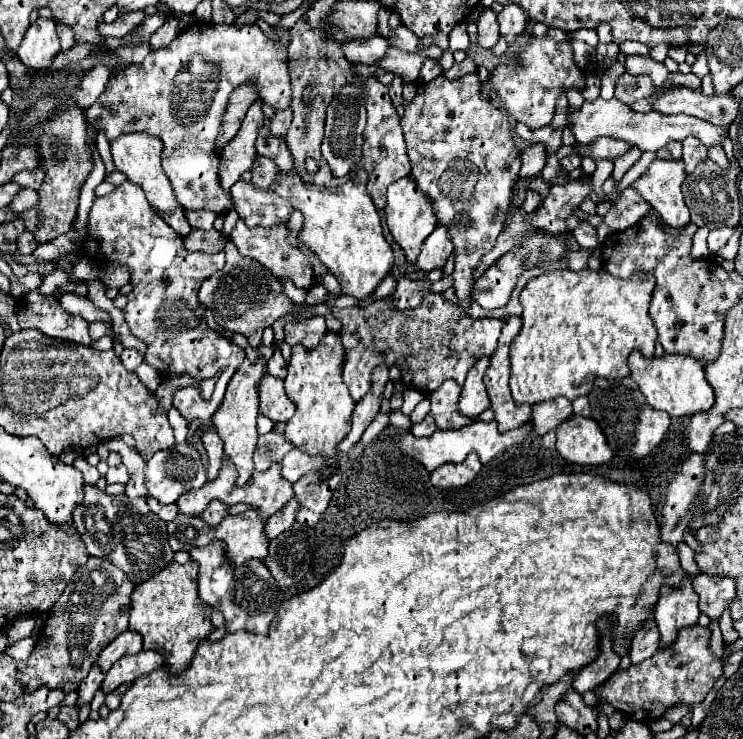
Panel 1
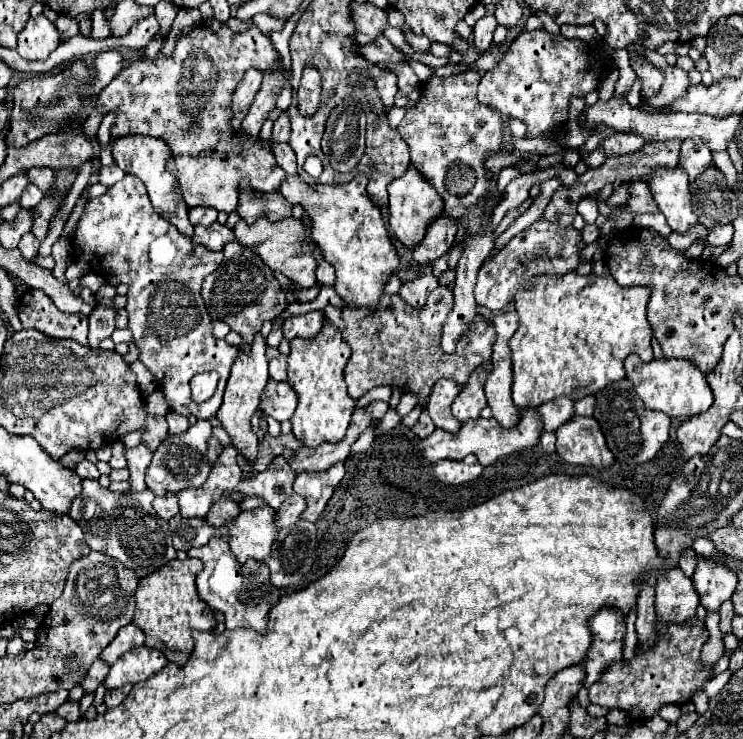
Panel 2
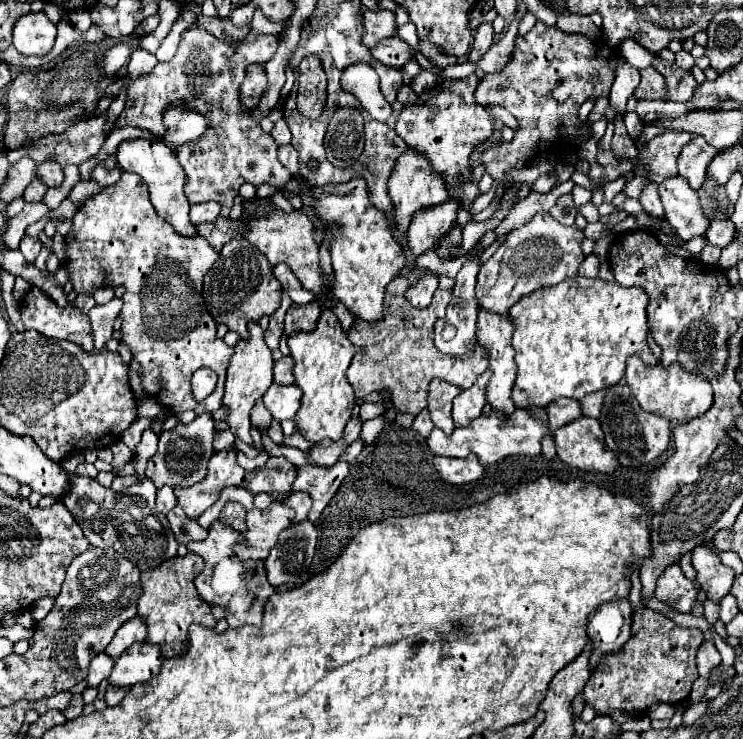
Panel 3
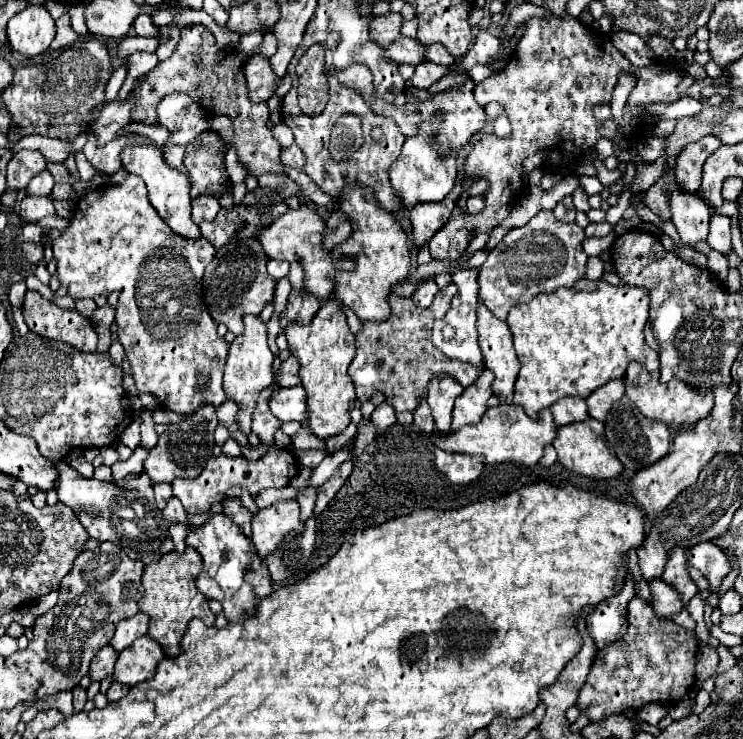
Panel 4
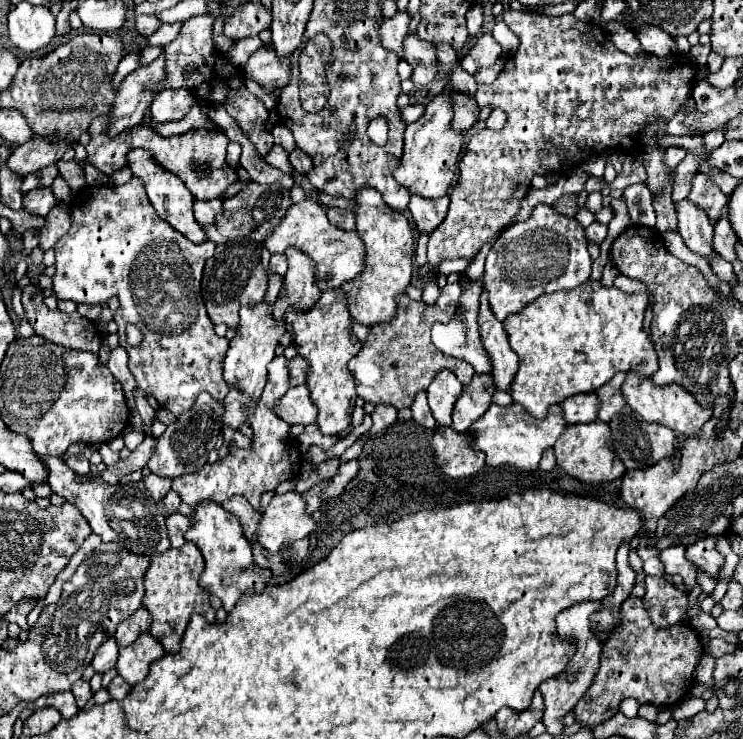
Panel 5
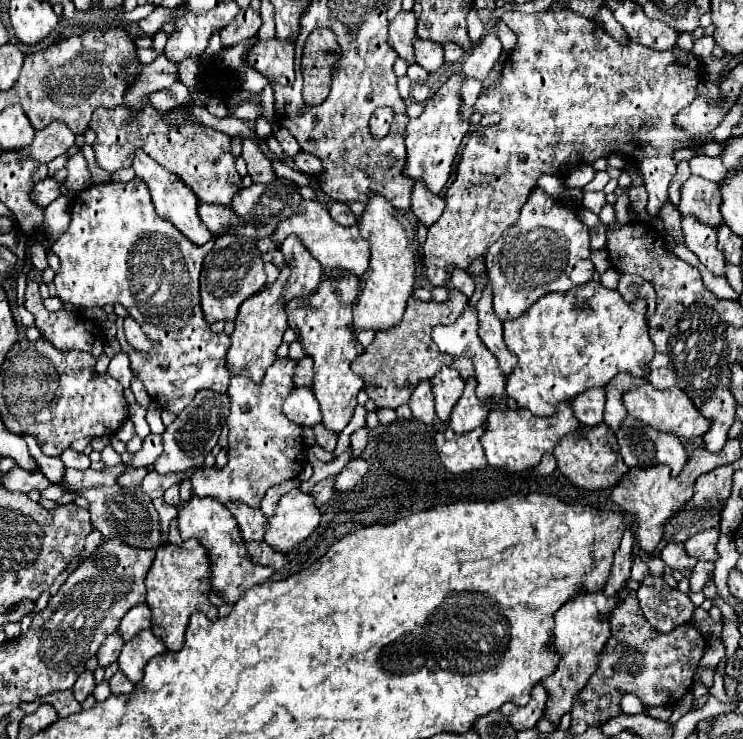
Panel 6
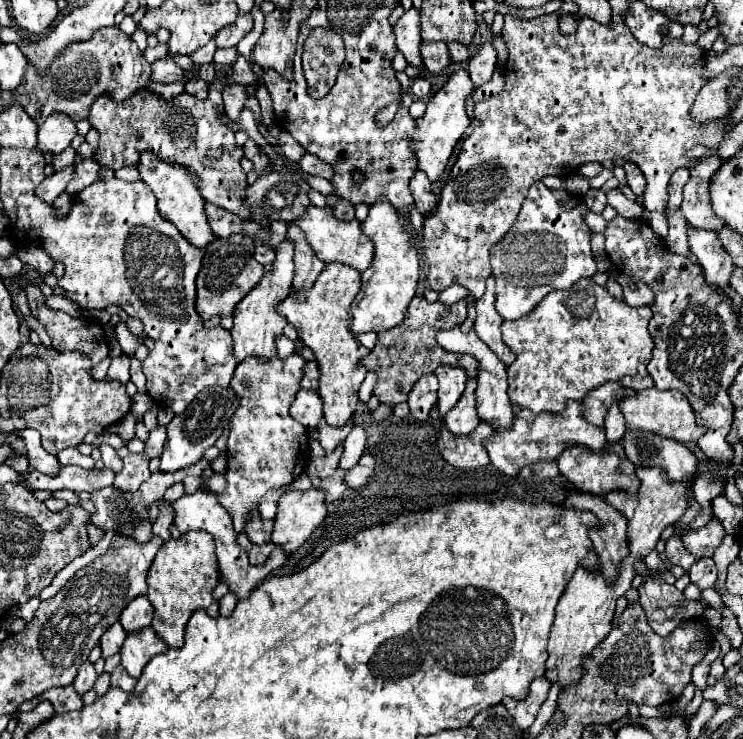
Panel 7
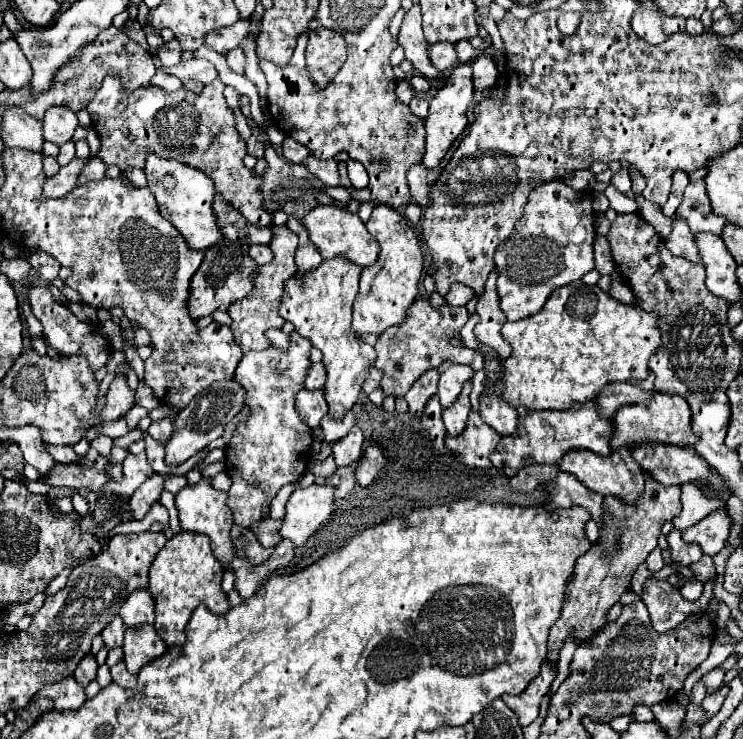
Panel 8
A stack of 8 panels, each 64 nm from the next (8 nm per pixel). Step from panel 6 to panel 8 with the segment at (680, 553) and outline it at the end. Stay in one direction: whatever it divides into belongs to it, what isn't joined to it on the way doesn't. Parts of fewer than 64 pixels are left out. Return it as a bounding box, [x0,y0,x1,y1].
[668,528,702,566]

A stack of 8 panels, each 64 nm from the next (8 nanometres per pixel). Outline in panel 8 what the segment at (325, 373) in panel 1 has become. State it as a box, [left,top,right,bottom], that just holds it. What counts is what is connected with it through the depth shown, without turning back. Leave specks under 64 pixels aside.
[280,256,376,418]

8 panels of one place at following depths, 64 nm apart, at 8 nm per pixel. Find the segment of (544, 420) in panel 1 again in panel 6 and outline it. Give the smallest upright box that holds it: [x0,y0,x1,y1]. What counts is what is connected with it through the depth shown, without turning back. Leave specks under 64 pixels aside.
[572,388,606,426]

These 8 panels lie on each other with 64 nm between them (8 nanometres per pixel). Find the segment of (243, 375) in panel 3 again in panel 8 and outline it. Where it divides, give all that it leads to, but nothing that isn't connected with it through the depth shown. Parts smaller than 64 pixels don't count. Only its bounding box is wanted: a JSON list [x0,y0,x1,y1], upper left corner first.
[228,224,296,352]

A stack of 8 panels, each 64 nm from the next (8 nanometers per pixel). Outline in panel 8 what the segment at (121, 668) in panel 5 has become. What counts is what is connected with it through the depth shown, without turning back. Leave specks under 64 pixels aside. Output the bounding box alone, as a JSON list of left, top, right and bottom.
[122,624,168,674]

